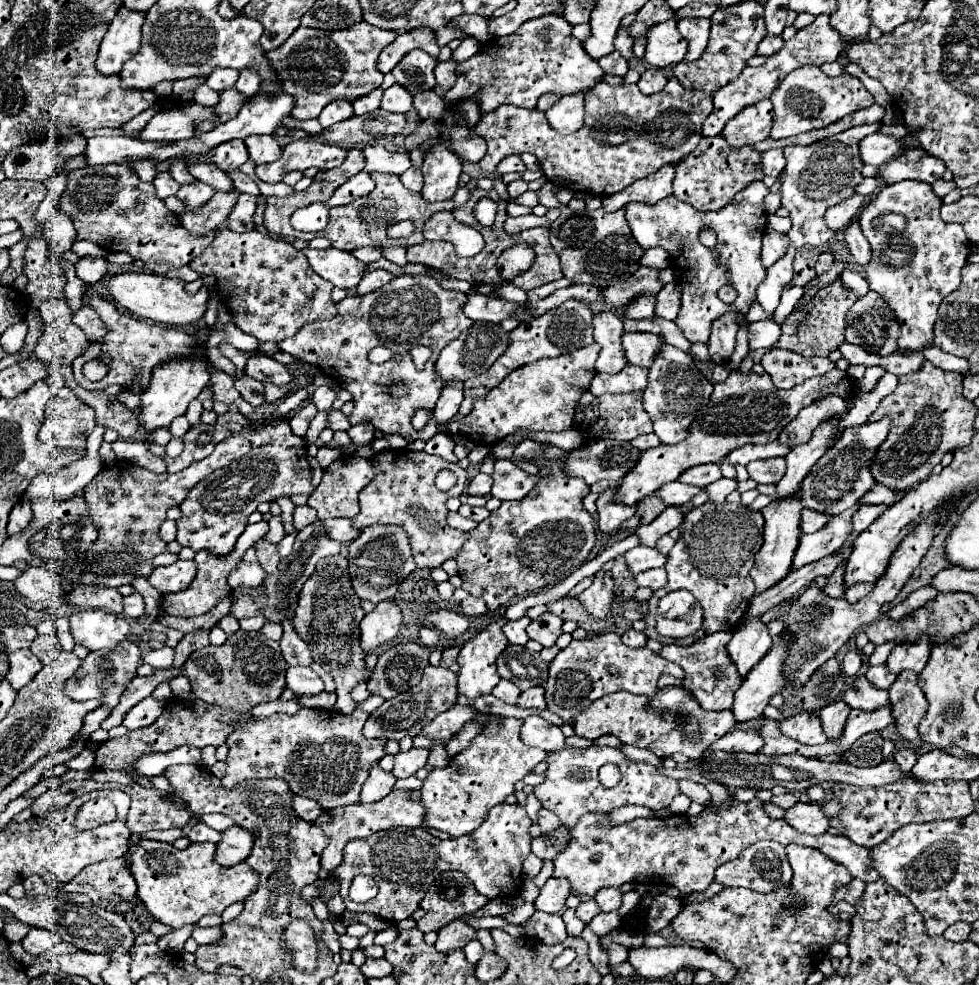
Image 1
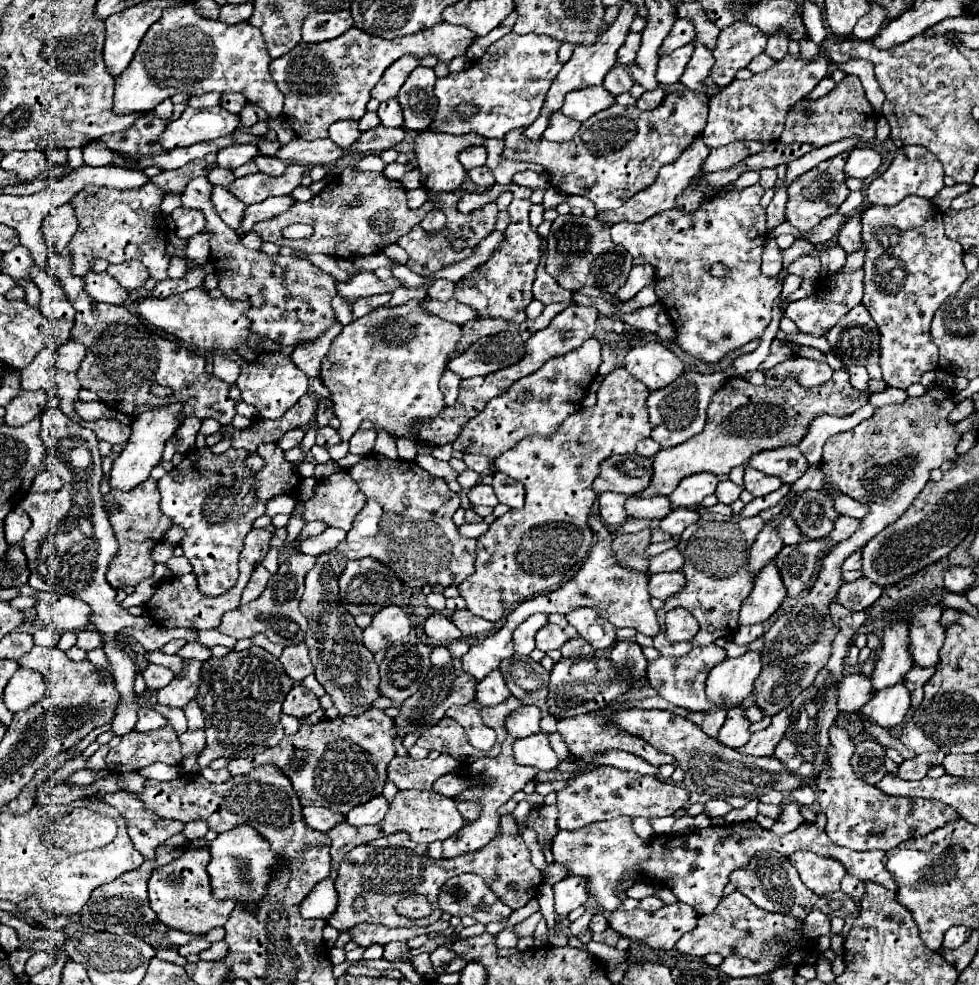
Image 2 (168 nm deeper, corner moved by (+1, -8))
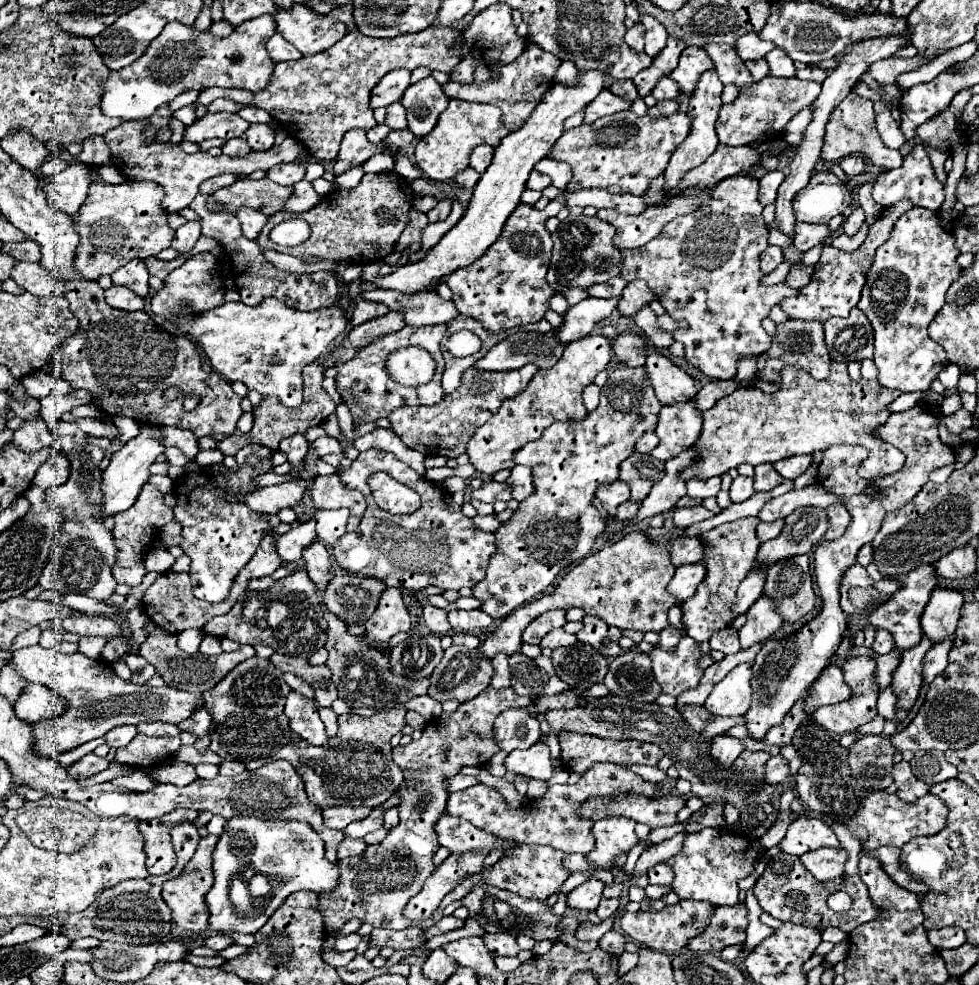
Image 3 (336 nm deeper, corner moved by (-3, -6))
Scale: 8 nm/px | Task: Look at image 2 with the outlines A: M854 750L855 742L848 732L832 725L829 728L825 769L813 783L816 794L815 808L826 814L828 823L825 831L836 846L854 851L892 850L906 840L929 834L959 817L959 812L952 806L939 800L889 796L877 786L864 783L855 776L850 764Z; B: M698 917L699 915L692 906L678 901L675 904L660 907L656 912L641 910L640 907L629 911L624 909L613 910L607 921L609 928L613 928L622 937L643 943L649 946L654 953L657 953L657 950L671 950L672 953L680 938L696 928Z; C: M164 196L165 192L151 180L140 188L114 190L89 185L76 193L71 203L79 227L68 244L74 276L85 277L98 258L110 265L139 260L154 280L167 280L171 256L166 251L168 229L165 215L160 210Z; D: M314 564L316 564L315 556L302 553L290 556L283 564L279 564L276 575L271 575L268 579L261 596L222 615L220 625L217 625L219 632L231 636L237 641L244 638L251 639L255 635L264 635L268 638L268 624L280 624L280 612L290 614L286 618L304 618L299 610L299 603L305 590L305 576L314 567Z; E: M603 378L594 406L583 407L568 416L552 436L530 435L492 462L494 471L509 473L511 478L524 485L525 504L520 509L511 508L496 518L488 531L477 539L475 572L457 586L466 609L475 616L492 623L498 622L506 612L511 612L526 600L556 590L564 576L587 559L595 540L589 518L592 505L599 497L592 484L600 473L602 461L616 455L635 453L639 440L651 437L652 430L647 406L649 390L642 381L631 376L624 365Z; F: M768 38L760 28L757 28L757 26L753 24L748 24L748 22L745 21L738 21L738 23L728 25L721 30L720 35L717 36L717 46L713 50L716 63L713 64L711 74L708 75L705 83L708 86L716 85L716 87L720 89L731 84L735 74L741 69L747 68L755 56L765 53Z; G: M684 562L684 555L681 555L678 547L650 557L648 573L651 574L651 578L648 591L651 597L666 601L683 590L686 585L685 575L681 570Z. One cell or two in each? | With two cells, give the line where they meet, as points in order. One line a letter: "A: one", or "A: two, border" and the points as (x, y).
A: one
B: one
C: one
D: one
E: one
F: one
G: two, border (680, 569), (657, 572), (651, 575)

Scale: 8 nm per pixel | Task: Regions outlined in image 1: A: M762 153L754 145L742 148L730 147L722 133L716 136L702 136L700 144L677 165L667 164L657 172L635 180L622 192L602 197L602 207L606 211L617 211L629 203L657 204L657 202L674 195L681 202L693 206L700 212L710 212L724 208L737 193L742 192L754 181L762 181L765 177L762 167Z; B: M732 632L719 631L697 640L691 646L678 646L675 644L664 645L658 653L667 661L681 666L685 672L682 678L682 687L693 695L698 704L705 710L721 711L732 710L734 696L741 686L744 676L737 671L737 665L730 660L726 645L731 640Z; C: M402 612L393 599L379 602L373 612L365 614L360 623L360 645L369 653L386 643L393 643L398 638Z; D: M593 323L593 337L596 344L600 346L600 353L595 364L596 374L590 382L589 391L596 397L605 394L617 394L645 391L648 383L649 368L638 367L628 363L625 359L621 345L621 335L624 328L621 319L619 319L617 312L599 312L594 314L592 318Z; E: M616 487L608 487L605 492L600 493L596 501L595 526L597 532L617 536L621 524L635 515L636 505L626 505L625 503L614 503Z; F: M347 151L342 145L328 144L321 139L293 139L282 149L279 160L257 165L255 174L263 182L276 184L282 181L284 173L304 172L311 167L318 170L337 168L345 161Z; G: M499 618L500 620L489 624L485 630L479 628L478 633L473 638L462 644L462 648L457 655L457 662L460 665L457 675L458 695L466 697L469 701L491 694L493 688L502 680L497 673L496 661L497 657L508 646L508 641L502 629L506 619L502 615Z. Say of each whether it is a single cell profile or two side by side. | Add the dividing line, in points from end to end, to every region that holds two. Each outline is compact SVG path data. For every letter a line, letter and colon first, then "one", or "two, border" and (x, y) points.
A: two, border (674, 165), (674, 176), (671, 182), (673, 194)
B: one
C: one
D: two, border (628, 363), (615, 373), (596, 373)
E: one
F: one
G: one

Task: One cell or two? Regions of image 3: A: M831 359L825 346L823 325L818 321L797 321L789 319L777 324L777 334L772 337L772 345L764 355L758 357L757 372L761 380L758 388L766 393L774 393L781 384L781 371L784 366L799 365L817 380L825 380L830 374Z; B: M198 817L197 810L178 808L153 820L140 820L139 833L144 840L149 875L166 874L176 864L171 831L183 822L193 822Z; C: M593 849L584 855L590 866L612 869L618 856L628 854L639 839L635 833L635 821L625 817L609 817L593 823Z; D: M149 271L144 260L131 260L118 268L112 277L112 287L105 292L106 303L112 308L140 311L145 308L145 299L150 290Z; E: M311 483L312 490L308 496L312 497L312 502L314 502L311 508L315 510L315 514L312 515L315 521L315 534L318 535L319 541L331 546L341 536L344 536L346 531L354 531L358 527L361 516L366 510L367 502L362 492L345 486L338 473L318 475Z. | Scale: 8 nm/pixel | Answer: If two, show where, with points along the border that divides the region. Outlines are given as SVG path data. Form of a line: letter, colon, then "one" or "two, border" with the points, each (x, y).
A: one
B: one
C: one
D: two, border (113, 285), (126, 285), (143, 297)
E: two, border (315, 511), (322, 508), (346, 507), (349, 513), (346, 522), (347, 530)

